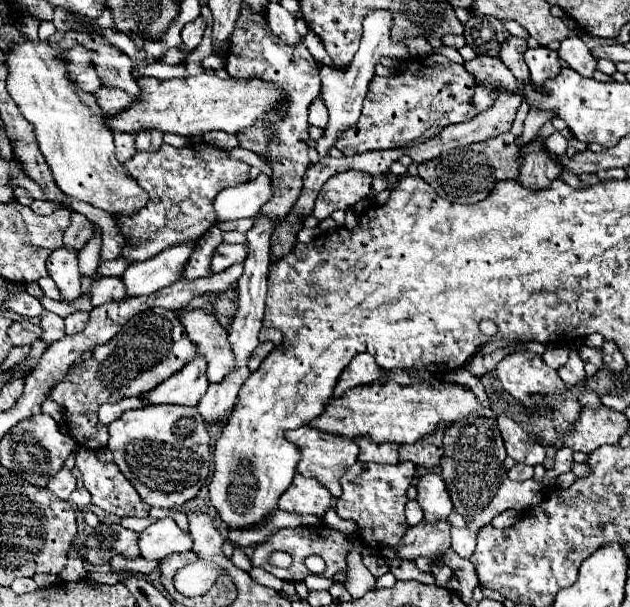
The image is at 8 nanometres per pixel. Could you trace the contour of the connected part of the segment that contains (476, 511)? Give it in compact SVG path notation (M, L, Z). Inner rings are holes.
M465 369L451 371L451 379L465 383L481 399L481 405L483 405L483 411L475 411L473 415L469 415L469 419L465 419L465 423L453 423L453 427L447 427L443 437L441 475L445 479L449 497L453 501L453 511L467 521L465 529L451 529L451 549L457 555L463 555L465 559L469 559L475 551L477 531L483 525L491 523L493 517L497 517L507 509L527 511L529 507L537 507L537 503L541 503L541 499L547 493L547 487L533 479L515 483L507 477L507 469L503 467L503 459L507 453L503 447L501 433L495 427L495 413L489 407L487 391L481 379L471 375ZM481 425L487 425L487 427L481 427Z

